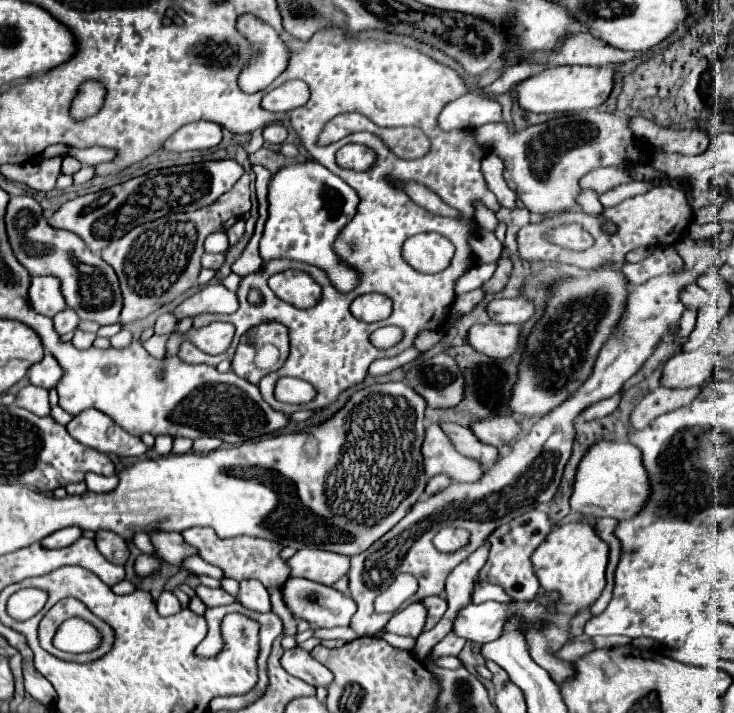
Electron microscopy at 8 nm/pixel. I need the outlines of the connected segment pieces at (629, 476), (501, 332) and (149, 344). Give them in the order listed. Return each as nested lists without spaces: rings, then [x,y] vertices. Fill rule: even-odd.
[[[601,440],[589,446],[577,466],[571,494],[571,510],[581,512],[589,518],[611,516],[615,520],[625,520],[631,518],[633,512],[639,512],[643,500],[647,500],[647,492],[647,474],[641,462],[641,452],[629,442]]]
[[[475,324],[467,330],[467,344],[491,358],[507,358],[515,352],[519,326],[515,324]]]
[[[151,336],[147,342],[143,342],[143,348],[153,356],[153,358],[163,358],[165,356],[165,342],[167,336]]]

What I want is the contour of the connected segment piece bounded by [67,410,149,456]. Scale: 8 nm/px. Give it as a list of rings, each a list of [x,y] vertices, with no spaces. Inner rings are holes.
[[[83,410],[73,416],[73,420],[67,424],[67,432],[81,444],[105,454],[143,456],[149,450],[139,436],[125,432],[99,410]]]

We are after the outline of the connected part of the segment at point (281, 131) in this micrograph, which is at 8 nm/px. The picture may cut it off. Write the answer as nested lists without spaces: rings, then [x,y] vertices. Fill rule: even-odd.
[[[269,124],[263,128],[263,138],[269,144],[283,144],[287,138],[287,128],[283,124]]]

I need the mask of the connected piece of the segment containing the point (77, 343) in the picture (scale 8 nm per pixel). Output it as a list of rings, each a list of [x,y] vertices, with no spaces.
[[[75,330],[75,336],[73,336],[73,346],[79,348],[79,350],[85,350],[85,348],[91,348],[95,340],[95,334],[89,334],[89,332],[81,332],[81,330]]]

